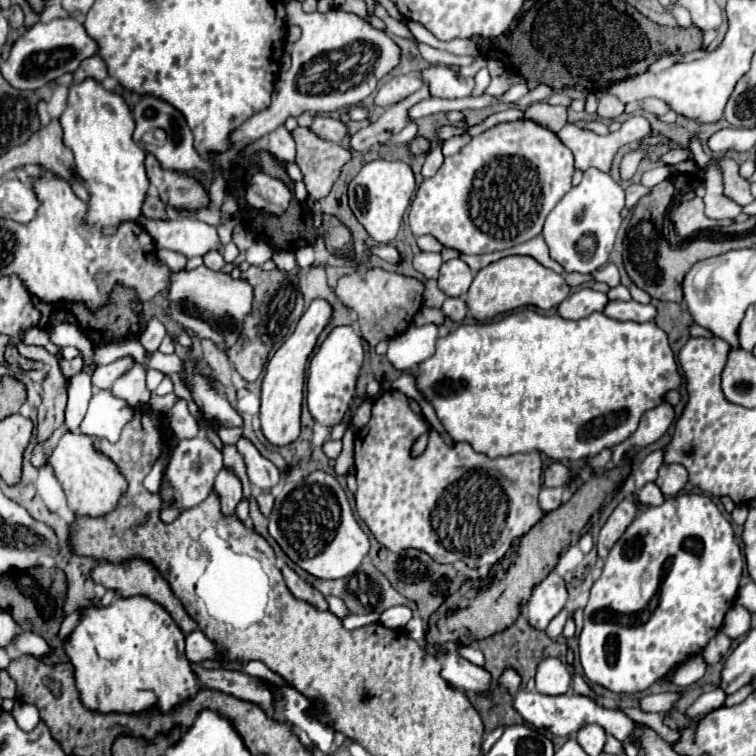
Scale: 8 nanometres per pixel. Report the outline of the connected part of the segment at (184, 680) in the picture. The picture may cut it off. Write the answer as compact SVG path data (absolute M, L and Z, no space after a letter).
M119 596L109 606L89 606L79 608L77 612L79 624L65 640L65 654L75 666L77 688L87 708L93 708L93 712L141 712L141 708L149 708L149 704L157 704L157 708L173 708L177 700L185 700L185 696L197 692L197 676L183 652L185 634L161 604L147 596Z

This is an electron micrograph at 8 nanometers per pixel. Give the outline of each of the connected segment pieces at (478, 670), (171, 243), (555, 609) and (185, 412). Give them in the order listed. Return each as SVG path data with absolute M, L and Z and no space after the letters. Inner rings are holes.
M449 644L443 648L443 668L441 668L441 676L455 688L459 688L461 692L481 692L487 694L493 686L493 680L489 676L489 672L485 672L481 666L471 664L469 660L465 660L459 650Z
M141 216L137 222L151 234L157 248L179 252L185 258L205 256L209 250L221 248L215 226L197 218L177 218L161 224L161 220L145 220L145 216Z
M549 574L533 588L531 598L525 604L525 616L533 628L545 630L547 624L563 610L565 602L567 590L563 578L557 574Z
M180 398L171 408L171 412L167 414L167 420L169 420L169 426L171 426L171 432L175 434L177 440L181 438L194 438L199 433L199 426L194 416L191 416L189 408L187 408L187 402Z

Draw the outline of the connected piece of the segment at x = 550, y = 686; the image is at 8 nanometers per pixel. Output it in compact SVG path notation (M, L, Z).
M545 658L537 666L537 692L547 696L561 696L569 692L571 674L557 658Z

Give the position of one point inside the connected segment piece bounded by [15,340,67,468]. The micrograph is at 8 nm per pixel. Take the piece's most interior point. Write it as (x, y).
(51, 415)

